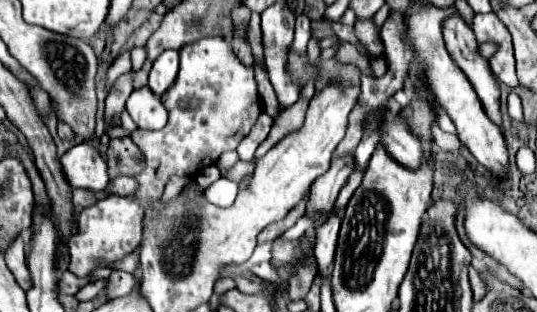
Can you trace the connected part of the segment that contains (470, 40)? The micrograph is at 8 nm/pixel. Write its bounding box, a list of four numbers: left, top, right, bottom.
[443,17,501,127]

